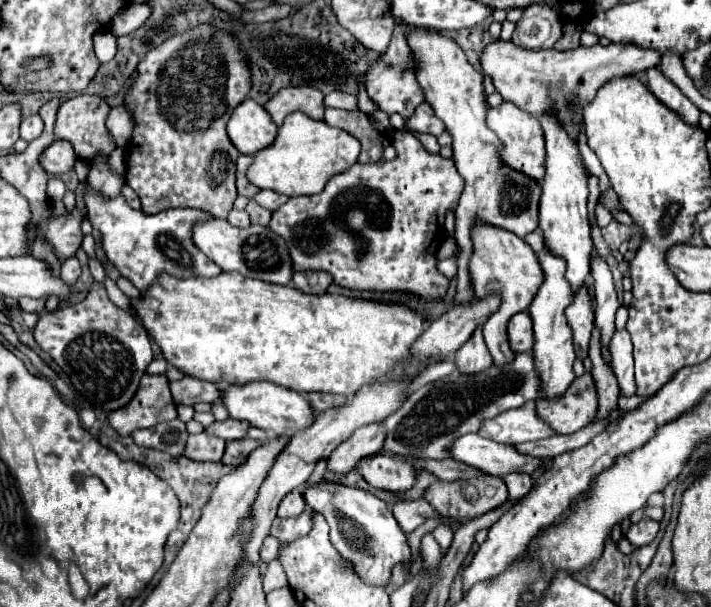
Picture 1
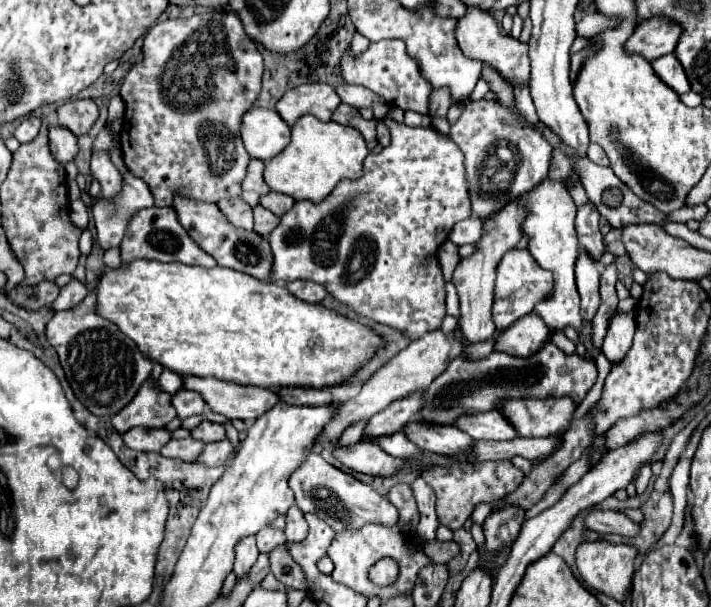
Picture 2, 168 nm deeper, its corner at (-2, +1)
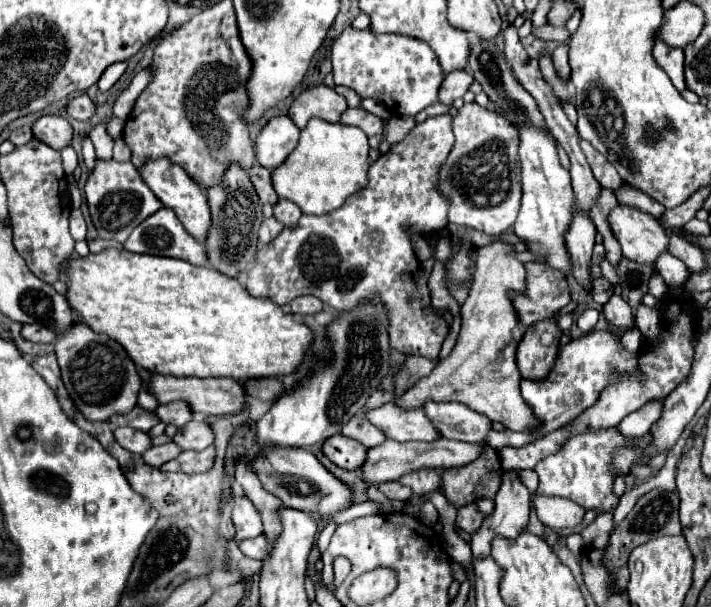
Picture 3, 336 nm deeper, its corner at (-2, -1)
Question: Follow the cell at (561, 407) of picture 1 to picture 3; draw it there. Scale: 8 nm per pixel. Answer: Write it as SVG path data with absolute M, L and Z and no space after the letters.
M495 240L487 246L477 248L477 270L475 270L473 286L469 290L469 298L461 306L461 332L459 332L455 348L443 362L437 362L437 366L433 368L429 376L421 378L411 390L407 390L399 400L395 400L395 404L409 410L409 408L421 408L425 400L437 400L437 402L451 400L451 402L463 402L469 408L485 414L489 420L497 420L505 428L515 430L515 432L527 432L537 426L537 420L533 418L531 408L521 398L519 370L515 364L515 352L517 352L517 344L523 338L523 330L519 324L519 316L513 308L511 292L525 294L525 274L527 274L525 264L519 262L515 254L517 254L515 246L503 240Z

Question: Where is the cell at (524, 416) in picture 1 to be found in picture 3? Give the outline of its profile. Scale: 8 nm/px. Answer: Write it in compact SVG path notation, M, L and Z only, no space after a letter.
M425 402L423 412L437 428L439 436L449 440L485 442L491 430L491 420L487 420L487 416L459 402Z

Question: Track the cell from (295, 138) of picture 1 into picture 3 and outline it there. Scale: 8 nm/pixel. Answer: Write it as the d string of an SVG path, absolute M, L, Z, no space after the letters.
M311 118L307 128L301 130L295 152L291 152L291 156L287 156L287 160L273 170L273 186L281 198L295 202L303 214L323 216L341 208L347 196L365 188L367 172L369 144L361 128Z

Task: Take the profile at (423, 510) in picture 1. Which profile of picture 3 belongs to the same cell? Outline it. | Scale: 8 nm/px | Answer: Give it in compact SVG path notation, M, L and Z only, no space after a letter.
M383 482L377 486L387 498L393 498L393 500L401 500L401 502L407 502L411 498L411 488L399 484L399 482Z

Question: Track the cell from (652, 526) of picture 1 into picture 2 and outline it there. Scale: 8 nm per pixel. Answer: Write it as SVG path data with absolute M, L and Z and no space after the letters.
M593 510L585 518L585 526L589 526L589 530L595 530L599 534L621 534L627 538L641 532L641 524L613 510Z

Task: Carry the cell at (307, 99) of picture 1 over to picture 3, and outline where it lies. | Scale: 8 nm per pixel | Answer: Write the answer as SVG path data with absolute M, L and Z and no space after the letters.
M315 86L303 90L289 108L291 120L303 130L311 118L323 118L327 122L339 122L341 114L347 110L347 100L339 96L329 86Z

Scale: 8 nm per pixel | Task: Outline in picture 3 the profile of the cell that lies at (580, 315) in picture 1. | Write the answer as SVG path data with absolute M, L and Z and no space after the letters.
M575 208L575 220L571 220L571 228L567 230L567 250L575 264L575 278L581 284L591 282L589 260L591 260L595 234L597 234L597 230L595 230L595 224L591 222L591 218L585 212L579 212Z

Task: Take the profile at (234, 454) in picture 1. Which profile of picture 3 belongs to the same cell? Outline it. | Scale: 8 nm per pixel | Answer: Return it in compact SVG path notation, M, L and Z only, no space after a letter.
M205 448L201 452L181 452L181 456L169 460L163 464L159 470L167 472L185 472L185 474L195 474L195 472L207 472L213 466L215 460L215 448Z

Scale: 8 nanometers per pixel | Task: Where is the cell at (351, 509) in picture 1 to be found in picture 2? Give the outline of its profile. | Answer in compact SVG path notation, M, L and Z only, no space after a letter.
M309 454L309 458L291 474L291 490L295 492L295 502L303 512L313 512L323 518L337 534L343 530L359 530L365 524L385 524L393 526L399 520L397 508L381 494L377 494L369 484L359 482L347 472L327 464L319 454Z

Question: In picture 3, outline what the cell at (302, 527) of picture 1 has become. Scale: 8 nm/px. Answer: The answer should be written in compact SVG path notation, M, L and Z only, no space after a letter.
M265 534L255 536L255 538L251 538L251 540L241 540L241 542L237 542L237 546L239 546L239 550L241 550L245 556L249 556L249 558L263 560L263 558L267 556L267 538L265 538Z

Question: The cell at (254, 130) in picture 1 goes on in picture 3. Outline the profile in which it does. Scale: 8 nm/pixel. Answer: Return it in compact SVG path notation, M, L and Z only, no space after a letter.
M289 116L271 118L255 140L259 164L263 164L269 170L275 170L291 154L291 146L295 150L299 142L299 134L301 130L295 126L295 122Z

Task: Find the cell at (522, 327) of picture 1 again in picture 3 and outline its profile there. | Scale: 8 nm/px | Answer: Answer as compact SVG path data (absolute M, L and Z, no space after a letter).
M543 320L525 330L517 346L517 368L529 380L541 380L551 372L555 356L559 354L561 330L555 320Z

